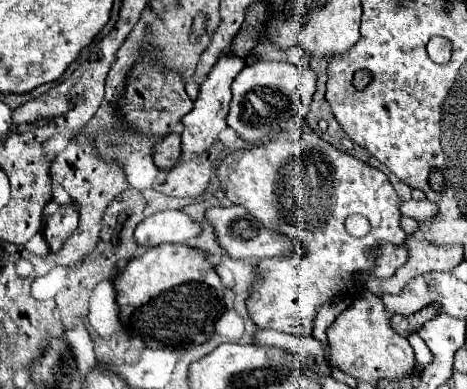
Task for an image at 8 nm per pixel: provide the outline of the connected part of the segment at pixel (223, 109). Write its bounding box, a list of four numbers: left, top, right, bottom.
[181,55,245,155]

